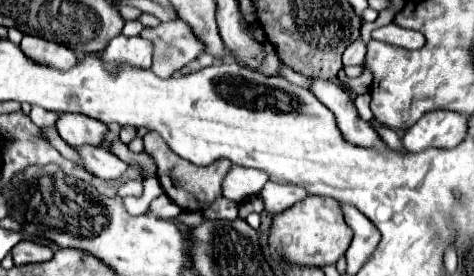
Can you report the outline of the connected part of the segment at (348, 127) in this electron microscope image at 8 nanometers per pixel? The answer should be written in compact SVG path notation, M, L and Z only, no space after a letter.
M314 78L312 82L312 92L328 110L334 112L336 124L340 126L340 134L344 134L346 142L354 142L356 146L364 148L374 148L374 150L386 150L386 144L378 136L378 132L372 128L370 122L364 122L350 98L350 94L340 88L340 84L332 80L320 80Z

